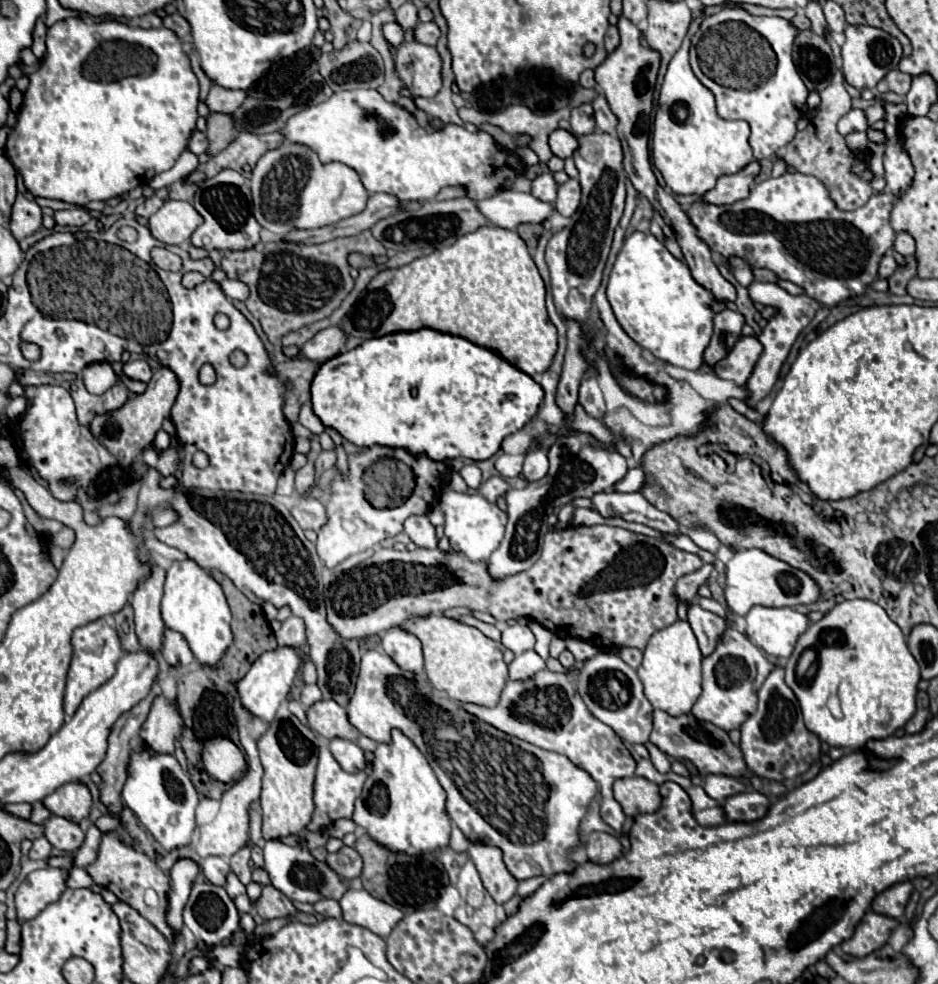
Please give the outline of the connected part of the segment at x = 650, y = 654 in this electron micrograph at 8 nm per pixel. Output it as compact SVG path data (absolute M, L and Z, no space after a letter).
M677 620L669 628L655 632L643 652L643 662L637 668L637 674L645 686L645 696L653 704L671 716L681 716L691 712L693 704L701 696L701 652L697 638L689 628L687 620Z

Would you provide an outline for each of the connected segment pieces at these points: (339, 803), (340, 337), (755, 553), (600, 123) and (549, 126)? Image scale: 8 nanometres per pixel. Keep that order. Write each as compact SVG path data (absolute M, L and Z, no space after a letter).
M327 746L321 748L319 764L317 764L317 778L315 778L315 814L313 814L311 824L307 826L309 830L317 830L317 828L325 830L329 824L333 824L339 818L351 818L353 804L355 804L357 796L361 794L361 788L363 788L363 782L365 782L367 774L371 772L371 758L373 758L373 754L367 752L365 758L367 758L367 764L369 764L367 770L361 770L357 774L347 774L345 770L341 770L341 766L337 764L337 760L329 752L329 748Z
M329 326L321 330L317 336L313 336L303 348L301 348L301 358L309 358L317 364L341 354L345 350L345 342L349 336L341 332L341 326Z
M751 548L751 550L739 550L735 556L727 562L727 576L725 576L725 598L727 606L739 614L745 616L753 606L799 606L799 604L813 604L821 596L819 584L805 572L797 568L789 568L783 560L777 560L775 556L769 556L765 550Z
M597 88L597 98L593 100L593 110L595 110L595 122L597 122L597 128L603 130L603 132L609 132L609 134L615 134L615 128L617 128L617 116L613 116L601 88Z
M509 106L497 114L485 114L475 108L459 108L459 116L463 122L471 122L475 126L479 126L483 122L491 122L491 124L503 128L511 136L517 132L525 132L525 134L533 136L533 142L529 144L529 148L533 152L537 152L541 162L547 162L553 156L553 152L549 150L547 138L553 130L559 128L561 118L569 118L569 108L557 110L557 112L551 112L545 116L539 116L525 106Z

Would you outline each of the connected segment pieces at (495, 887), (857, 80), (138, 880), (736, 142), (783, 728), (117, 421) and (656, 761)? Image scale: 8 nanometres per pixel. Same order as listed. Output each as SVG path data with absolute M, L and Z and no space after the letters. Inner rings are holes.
M469 844L467 852L493 900L499 904L507 902L517 892L519 880L513 880L513 874L505 868L501 848L493 848L491 844Z
M847 26L845 28L845 44L841 48L843 56L843 74L845 80L855 88L875 88L877 82L891 70L897 68L901 60L901 44L897 38L887 34L881 28L873 26Z
M103 834L101 846L99 846L99 856L97 860L87 866L89 876L95 880L95 884L99 884L101 888L111 890L121 902L129 904L131 908L135 908L143 918L147 918L167 940L173 942L173 932L165 922L165 910L167 910L167 890L169 890L169 878L155 866L155 862L145 856L143 852L123 844L117 840L115 834ZM147 890L155 890L159 896L159 906L151 908L145 904L145 892Z
M689 38L683 42L675 58L671 60L665 82L661 86L659 110L653 122L653 164L663 174L663 180L675 194L697 194L703 196L723 174L735 174L753 160L753 150L749 148L749 124L745 120L723 120L715 112L715 96L705 88L689 66Z
M777 664L771 674L765 678L763 686L757 692L759 704L757 710L741 724L741 750L745 754L745 762L751 772L761 778L777 780L777 782L791 782L801 776L821 752L819 736L813 736L809 728L805 728L801 720L801 708L793 690L783 680L785 668Z
M159 366L153 372L153 378L143 394L135 396L133 400L129 400L123 408L115 412L107 412L93 418L91 422L93 440L105 446L123 466L129 466L133 458L141 454L141 450L151 446L155 432L161 428L161 422L169 416L171 406L177 400L177 392L179 392L179 384L177 384L177 376L173 376L173 370Z
M645 742L645 748L649 750L651 762L653 762L653 766L655 766L659 772L669 772L669 770L671 770L667 756L665 756L661 750L657 750L657 748L655 748L655 744L651 744L651 742Z

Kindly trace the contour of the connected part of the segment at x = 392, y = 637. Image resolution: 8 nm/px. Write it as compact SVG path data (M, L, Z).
M391 628L383 636L383 648L387 656L401 668L409 670L413 674L423 674L423 652L421 652L421 642L401 630L401 628Z

